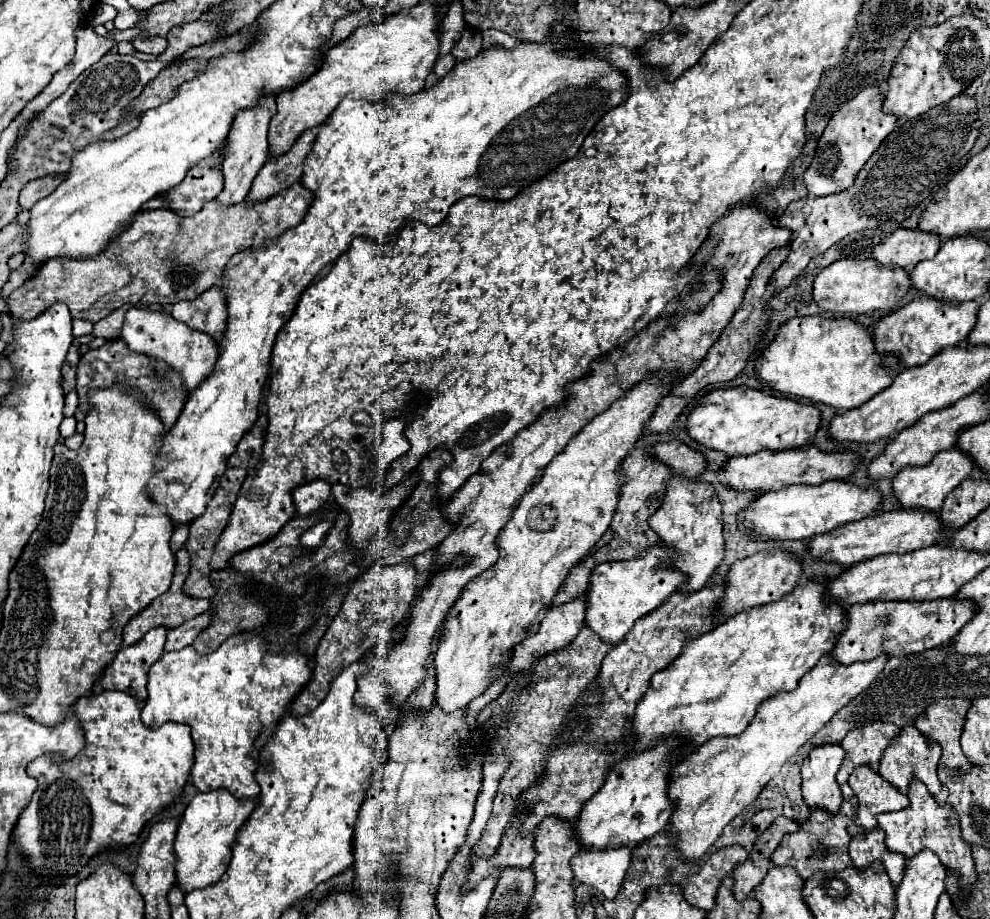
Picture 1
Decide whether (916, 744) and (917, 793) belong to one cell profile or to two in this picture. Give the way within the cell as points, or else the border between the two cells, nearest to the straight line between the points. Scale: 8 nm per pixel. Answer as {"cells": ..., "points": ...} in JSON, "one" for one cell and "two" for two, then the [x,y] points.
{"cells":"two","points":[[907,795],[910,783],[914,779],[919,779],[926,785],[932,797],[935,797]]}

